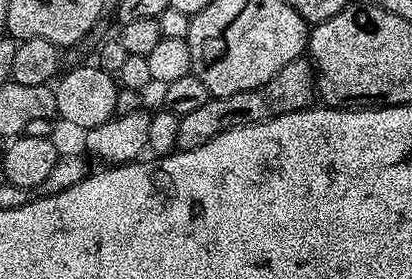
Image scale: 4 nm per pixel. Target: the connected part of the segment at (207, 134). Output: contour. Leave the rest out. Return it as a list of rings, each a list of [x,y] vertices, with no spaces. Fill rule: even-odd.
[[[301,58],[282,66],[270,82],[258,86],[254,90],[242,90],[238,94],[229,96],[217,96],[210,98],[206,106],[200,107],[199,110],[193,110],[192,113],[179,117],[176,123],[176,145],[175,147],[181,152],[194,150],[210,138],[222,134],[231,128],[237,128],[243,124],[257,124],[266,122],[275,116],[281,116],[287,112],[301,112],[303,108],[313,107],[317,99],[318,89],[316,86],[316,73],[307,59]]]

